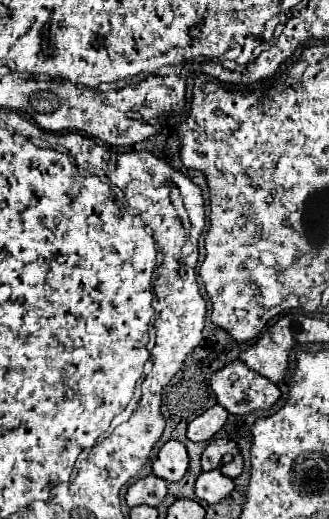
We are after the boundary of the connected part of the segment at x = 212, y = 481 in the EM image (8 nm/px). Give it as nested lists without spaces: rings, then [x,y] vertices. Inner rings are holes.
[[[218,471],[200,473],[196,479],[196,495],[198,495],[198,499],[204,499],[208,503],[222,501],[226,495],[230,495],[232,489],[234,489],[232,479],[228,479],[226,475],[222,475]]]

